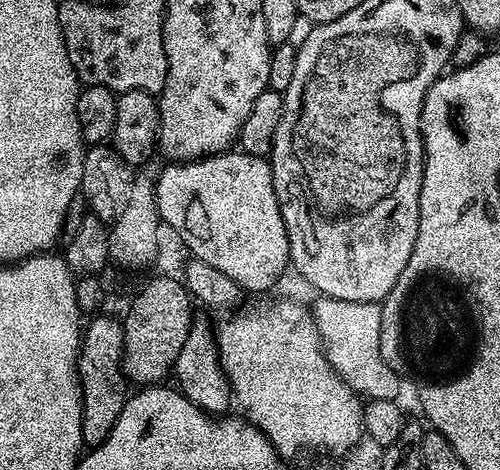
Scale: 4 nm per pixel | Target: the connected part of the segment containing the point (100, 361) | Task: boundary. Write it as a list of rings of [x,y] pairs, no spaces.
[[[96,316],[92,322],[83,327],[80,339],[80,359],[76,367],[80,373],[80,391],[82,392],[82,440],[85,447],[100,446],[110,436],[110,428],[114,428],[118,416],[122,416],[122,408],[130,397],[130,383],[124,375],[124,328],[119,317],[100,318]]]

